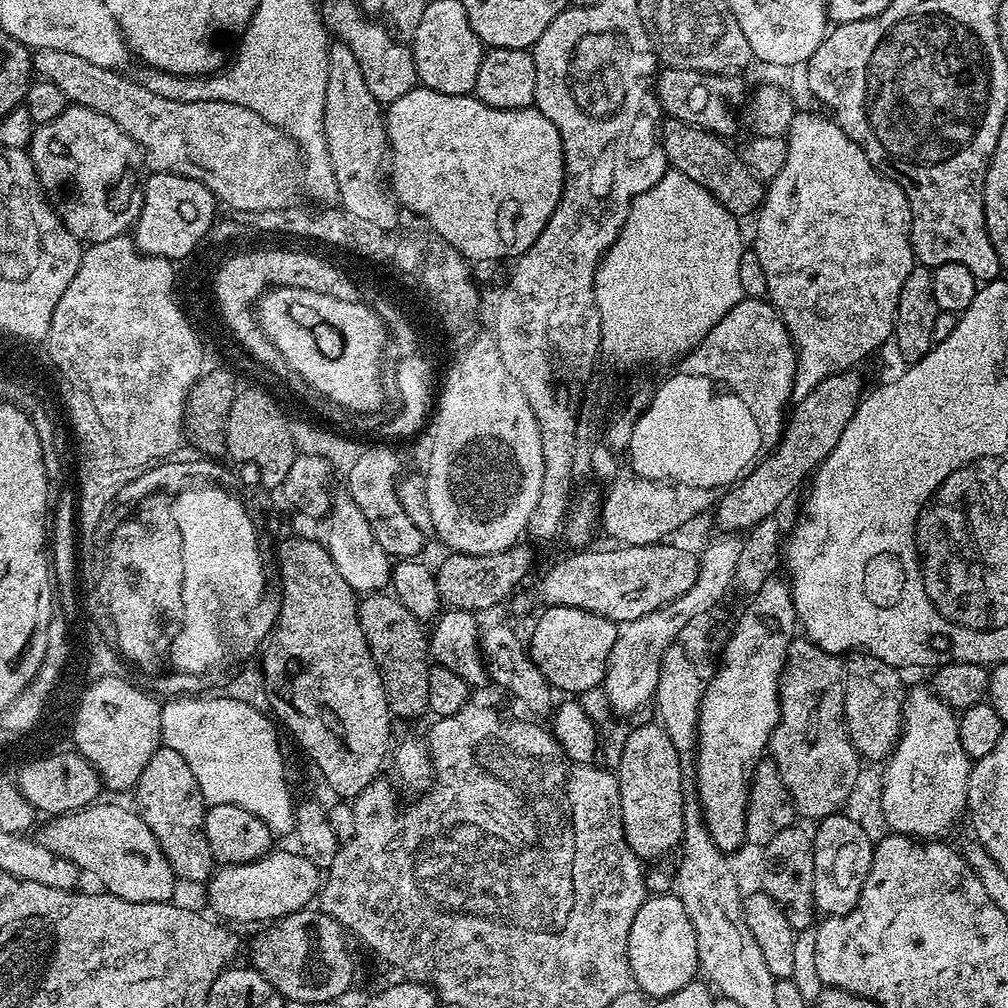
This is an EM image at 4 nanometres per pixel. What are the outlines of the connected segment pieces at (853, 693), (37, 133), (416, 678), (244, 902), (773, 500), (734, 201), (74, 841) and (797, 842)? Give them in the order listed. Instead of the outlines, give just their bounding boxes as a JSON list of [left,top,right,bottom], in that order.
[[844,650,906,761],[26,106,144,245],[356,591,430,717],[207,850,322,922],[714,370,862,534],[662,118,766,217],[42,802,177,902],[759,826,818,930]]

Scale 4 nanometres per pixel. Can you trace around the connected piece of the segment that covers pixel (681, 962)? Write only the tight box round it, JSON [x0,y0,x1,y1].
[628,894,701,998]

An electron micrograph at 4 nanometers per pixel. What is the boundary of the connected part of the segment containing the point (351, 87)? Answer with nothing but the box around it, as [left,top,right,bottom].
[324,38,398,229]

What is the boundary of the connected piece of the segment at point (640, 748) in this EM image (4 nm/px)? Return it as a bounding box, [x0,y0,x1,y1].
[620,723,684,861]

